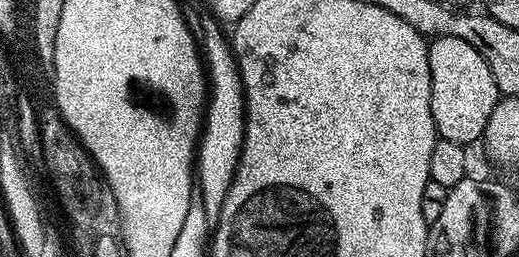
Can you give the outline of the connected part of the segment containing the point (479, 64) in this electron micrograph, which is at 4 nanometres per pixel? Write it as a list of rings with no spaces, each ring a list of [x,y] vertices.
[[[439,35],[429,40],[428,46],[430,104],[434,128],[441,138],[448,141],[463,145],[477,144],[488,125],[488,117],[492,117],[492,109],[496,109],[500,98],[492,69],[488,69],[488,61],[484,61],[484,57],[480,57],[480,53],[472,49],[468,41],[460,41],[460,37]]]

